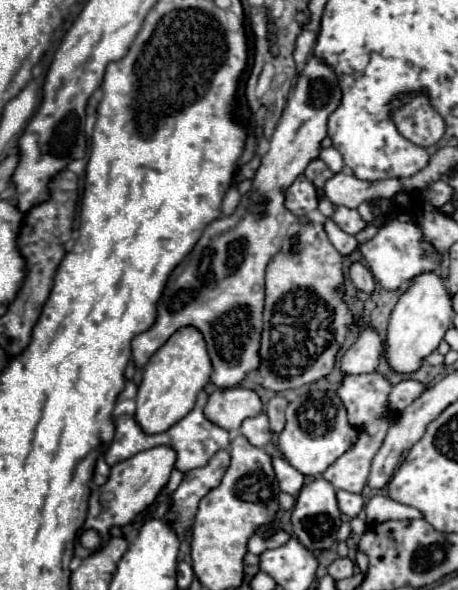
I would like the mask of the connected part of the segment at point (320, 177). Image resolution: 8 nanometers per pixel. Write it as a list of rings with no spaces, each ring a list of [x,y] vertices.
[[[317,157],[317,159],[313,159],[309,165],[307,165],[307,169],[303,171],[303,175],[315,185],[315,189],[317,189],[317,193],[323,197],[323,185],[325,185],[325,181],[329,179],[329,177],[333,177],[333,173],[329,171],[329,167]]]

